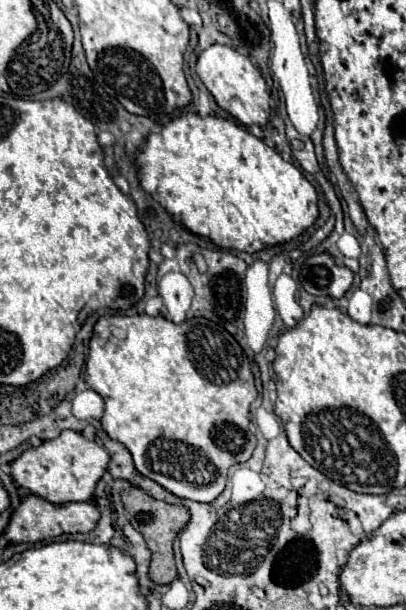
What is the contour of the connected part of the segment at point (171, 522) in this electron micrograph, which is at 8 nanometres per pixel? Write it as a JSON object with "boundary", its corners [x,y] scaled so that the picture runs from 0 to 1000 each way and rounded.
{"boundary":[[[323,798],[298,808],[298,818],[308,821],[308,834],[318,841],[323,861],[357,880],[367,900],[372,900],[372,930],[367,943],[382,956],[406,959],[436,949],[436,930],[431,930],[431,913],[426,913],[426,884],[431,877],[451,867],[451,861],[466,854],[466,834],[456,828],[416,828],[406,821],[377,818],[367,808],[357,808],[342,798]]]}

